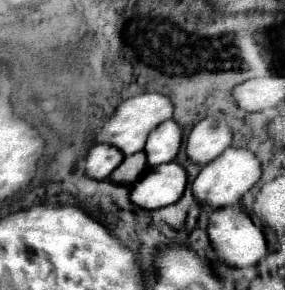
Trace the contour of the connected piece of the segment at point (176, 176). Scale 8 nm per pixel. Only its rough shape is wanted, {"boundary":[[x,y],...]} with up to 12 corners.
{"boundary":[[171,161],[145,171],[131,187],[143,209],[183,195],[187,171]]}

